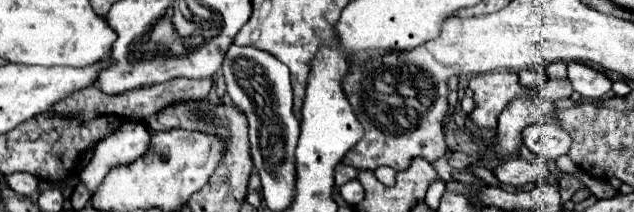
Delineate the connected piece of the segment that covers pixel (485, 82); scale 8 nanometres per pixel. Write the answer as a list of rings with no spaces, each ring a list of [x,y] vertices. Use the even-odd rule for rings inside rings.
[[[489,72],[475,76],[471,78],[469,88],[475,92],[473,100],[477,104],[471,118],[479,128],[495,128],[501,110],[513,98],[527,94],[515,72]]]

